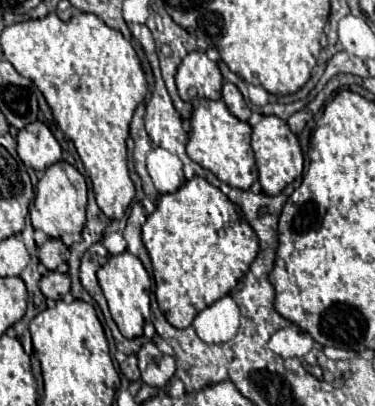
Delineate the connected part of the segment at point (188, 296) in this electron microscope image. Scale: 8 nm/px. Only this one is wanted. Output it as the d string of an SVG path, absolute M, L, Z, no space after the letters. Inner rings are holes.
M194 177L178 191L160 197L156 211L148 215L142 227L142 241L152 259L156 284L154 293L158 299L158 307L162 309L168 323L178 329L190 327L190 323L202 309L230 293L238 279L244 277L258 253L258 237L254 229L250 229L246 217L242 217L242 209L238 209L238 205L234 205L218 187L210 185L204 177Z

